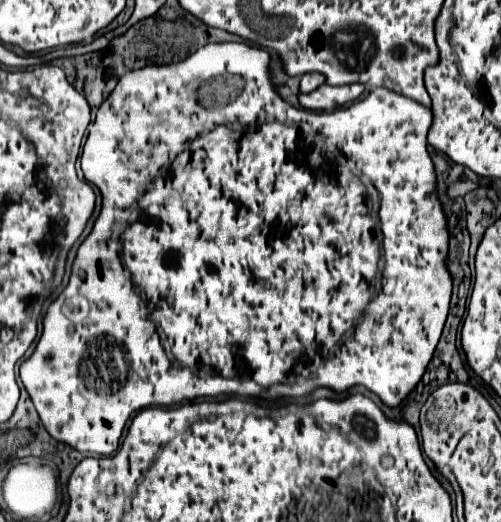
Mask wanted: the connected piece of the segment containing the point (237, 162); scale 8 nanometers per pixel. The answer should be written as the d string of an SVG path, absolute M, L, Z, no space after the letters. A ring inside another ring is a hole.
M210 43L200 47L194 55L190 55L180 63L150 65L126 73L124 77L120 77L118 85L108 95L108 99L100 105L96 113L96 121L90 127L88 139L82 147L80 161L82 161L84 179L96 185L102 193L102 211L100 217L96 219L92 233L84 239L84 243L78 249L78 257L74 261L68 287L48 307L48 313L44 317L44 329L32 357L20 365L20 379L30 399L34 401L42 425L56 441L66 443L72 449L84 453L112 455L120 443L120 435L126 425L126 419L130 419L140 409L222 394L258 397L260 395L258 385L260 391L264 393L262 397L272 397L272 399L302 397L316 387L332 387L336 391L346 391L352 385L364 385L366 389L376 393L388 407L396 407L422 379L426 365L432 359L432 353L440 341L442 327L448 317L450 295L452 295L452 277L444 263L448 255L446 217L436 197L434 165L426 151L426 133L432 125L432 111L408 97L402 97L394 91L380 87L380 89L372 89L364 101L358 101L346 109L342 107L331 112L306 113L302 109L284 103L276 95L268 77L268 63L270 57L264 49L256 49L246 43ZM224 75L226 75L226 95L228 97L238 95L238 97L234 101L228 101L226 105L216 101L216 107L204 109L200 103L204 95L202 89L206 89L208 81L214 83L216 77L224 77ZM348 159L362 167L362 173L372 181L372 185L380 193L378 229L376 229L376 221L370 217L370 211L366 207L366 187L346 167ZM130 211L132 215L128 215L128 223L124 223L122 233L126 233L126 229L132 227L136 229L136 277L132 275L132 283L128 269L124 269L120 259L120 239L118 241L110 239L112 233L118 233L122 229L118 227L118 223L122 223L126 213ZM380 259L384 259L384 269L382 269L382 285L380 291L376 293L376 287L372 289L372 283L378 273ZM144 305L150 311L150 317L146 315ZM154 321L164 329L168 343L172 343L174 359L178 363L172 363L168 359L164 345L156 333ZM340 341L344 343L338 349L336 345Z

